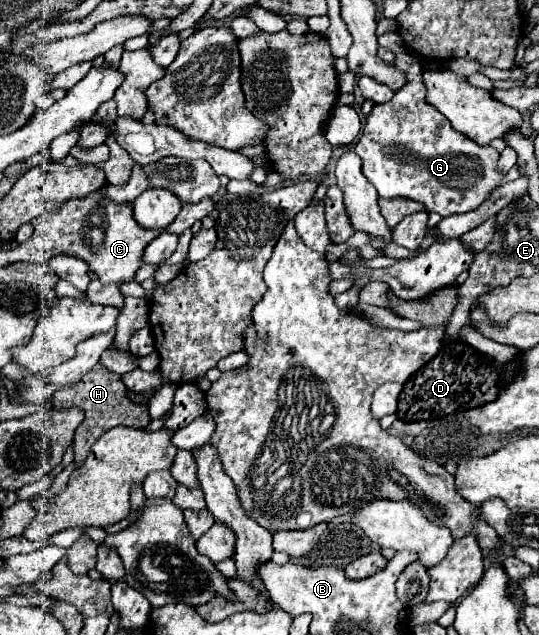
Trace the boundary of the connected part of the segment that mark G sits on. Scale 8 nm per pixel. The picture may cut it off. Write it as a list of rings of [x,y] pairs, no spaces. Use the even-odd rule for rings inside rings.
[[[381,34],[379,46],[397,54],[395,66],[405,74],[407,84],[389,102],[375,104],[365,118],[355,144],[355,152],[363,160],[365,178],[377,188],[381,198],[409,198],[443,218],[475,210],[503,180],[503,174],[497,170],[499,152],[491,146],[477,146],[465,134],[453,130],[451,122],[425,100],[427,90],[421,64],[405,50],[399,34]]]

